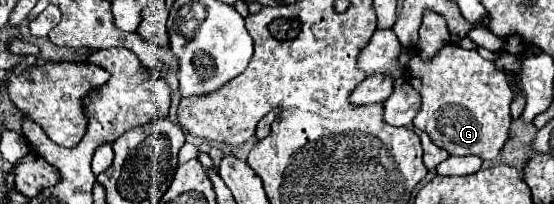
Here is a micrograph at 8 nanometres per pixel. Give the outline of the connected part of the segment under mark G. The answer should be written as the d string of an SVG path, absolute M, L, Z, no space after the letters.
M448 43L434 59L426 63L414 55L406 69L406 81L422 95L422 111L416 115L414 127L426 131L440 149L446 149L450 155L478 155L482 159L498 157L508 139L508 127L512 123L510 103L514 93L508 83L508 75L496 69L492 61L482 59L478 51L468 51L460 45Z

